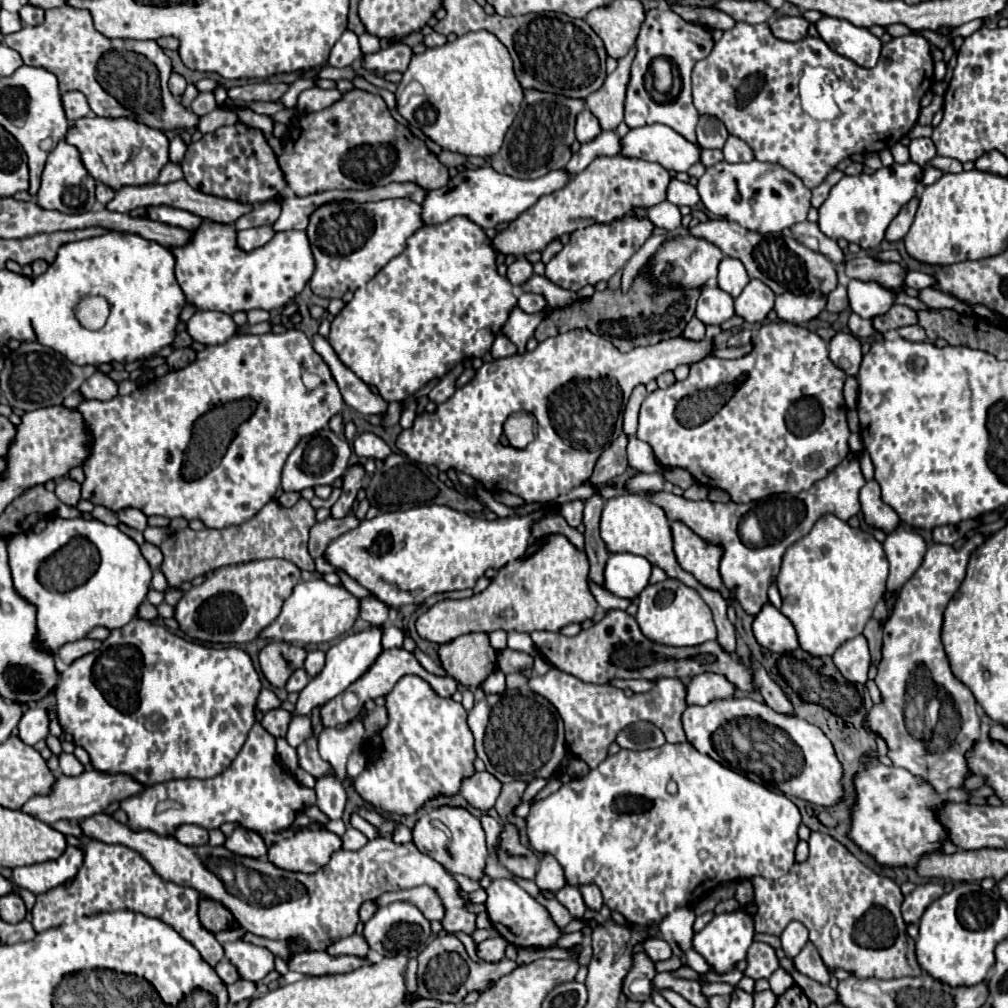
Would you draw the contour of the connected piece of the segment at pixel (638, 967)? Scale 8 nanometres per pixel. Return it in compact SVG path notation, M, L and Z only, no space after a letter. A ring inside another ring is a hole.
M635 954L635 958L633 958L633 968L629 970L629 974L627 974L625 980L623 980L623 992L625 992L625 996L633 1000L633 994L629 992L631 982L637 980L637 978L643 978L643 976L647 976L647 974L653 974L653 972L655 972L655 966L653 966L653 962L649 960L649 956L647 956L647 954Z

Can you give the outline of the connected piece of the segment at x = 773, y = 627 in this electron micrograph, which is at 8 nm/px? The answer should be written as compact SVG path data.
M765 604L765 608L755 616L753 632L757 642L771 652L783 654L799 648L795 626L771 604Z

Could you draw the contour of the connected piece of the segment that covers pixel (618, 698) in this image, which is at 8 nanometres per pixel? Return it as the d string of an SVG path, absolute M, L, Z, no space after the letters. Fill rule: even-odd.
M551 668L543 676L533 676L529 680L529 688L541 694L543 698L547 698L557 708L559 716L565 722L565 738L567 738L569 752L575 758L581 758L583 762L587 762L589 768L597 768L609 756L609 746L615 742L617 734L629 724L639 720L657 724L665 732L667 742L687 740L683 724L681 724L681 714L687 708L685 686L679 680L657 680L657 686L651 692L627 696L623 690L615 686L587 684L567 672Z

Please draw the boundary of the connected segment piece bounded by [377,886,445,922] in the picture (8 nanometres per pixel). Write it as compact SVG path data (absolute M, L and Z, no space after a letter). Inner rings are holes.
M415 886L415 888L407 888L407 890L399 890L399 892L389 892L389 894L383 894L381 898L377 898L377 904L387 906L397 900L417 904L417 908L423 912L423 916L431 922L445 918L443 900L431 886Z

